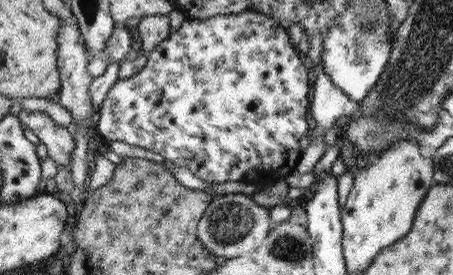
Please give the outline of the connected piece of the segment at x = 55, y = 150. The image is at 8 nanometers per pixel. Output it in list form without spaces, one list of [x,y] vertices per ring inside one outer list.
[[[23,110],[20,113],[23,124],[41,137],[42,143],[48,147],[50,157],[57,163],[65,166],[73,166],[75,148],[78,143],[76,137],[69,132],[69,128],[60,127],[47,112],[30,112]]]

